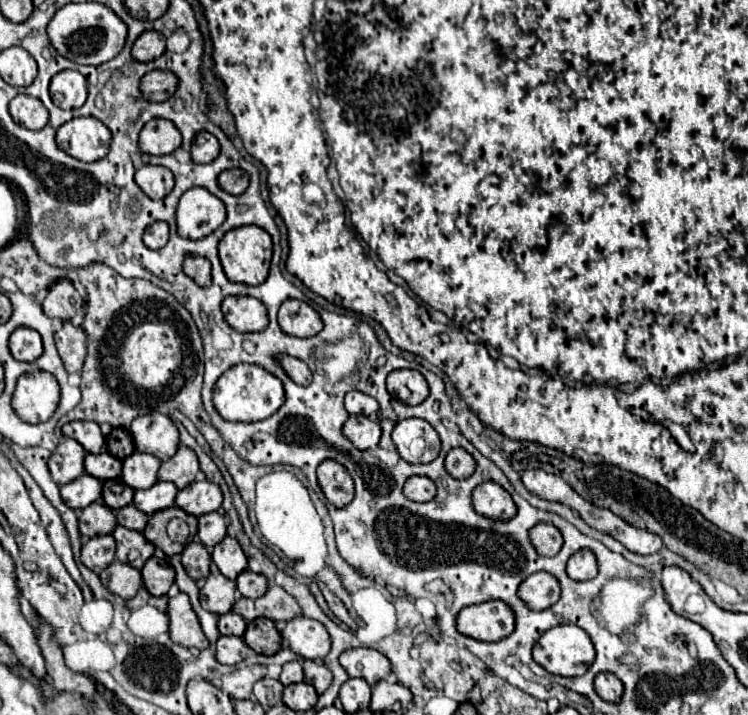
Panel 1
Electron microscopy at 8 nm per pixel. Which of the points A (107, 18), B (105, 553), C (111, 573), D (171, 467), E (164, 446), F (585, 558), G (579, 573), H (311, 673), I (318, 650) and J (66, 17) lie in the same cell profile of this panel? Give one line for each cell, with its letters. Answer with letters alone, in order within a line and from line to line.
A J
B
C
D
E
F G
H
I

